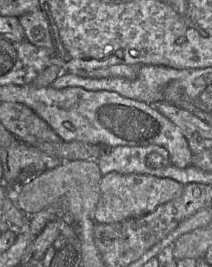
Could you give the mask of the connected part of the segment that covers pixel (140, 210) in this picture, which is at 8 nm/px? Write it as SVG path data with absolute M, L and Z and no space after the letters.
M111 172L104 175L100 182L100 197L93 212L93 220L95 223L111 224L143 216L161 204L180 197L183 189L183 184L169 178Z

